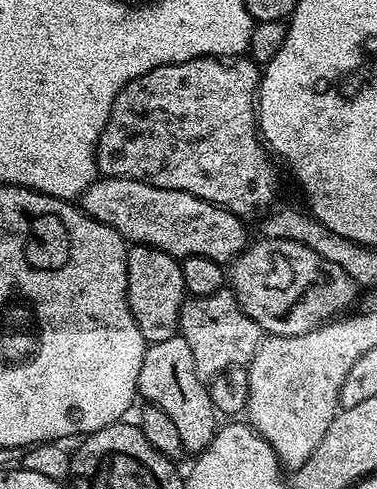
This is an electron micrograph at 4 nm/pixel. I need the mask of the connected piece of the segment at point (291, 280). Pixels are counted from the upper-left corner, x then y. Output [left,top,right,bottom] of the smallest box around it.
[228,240,356,335]

